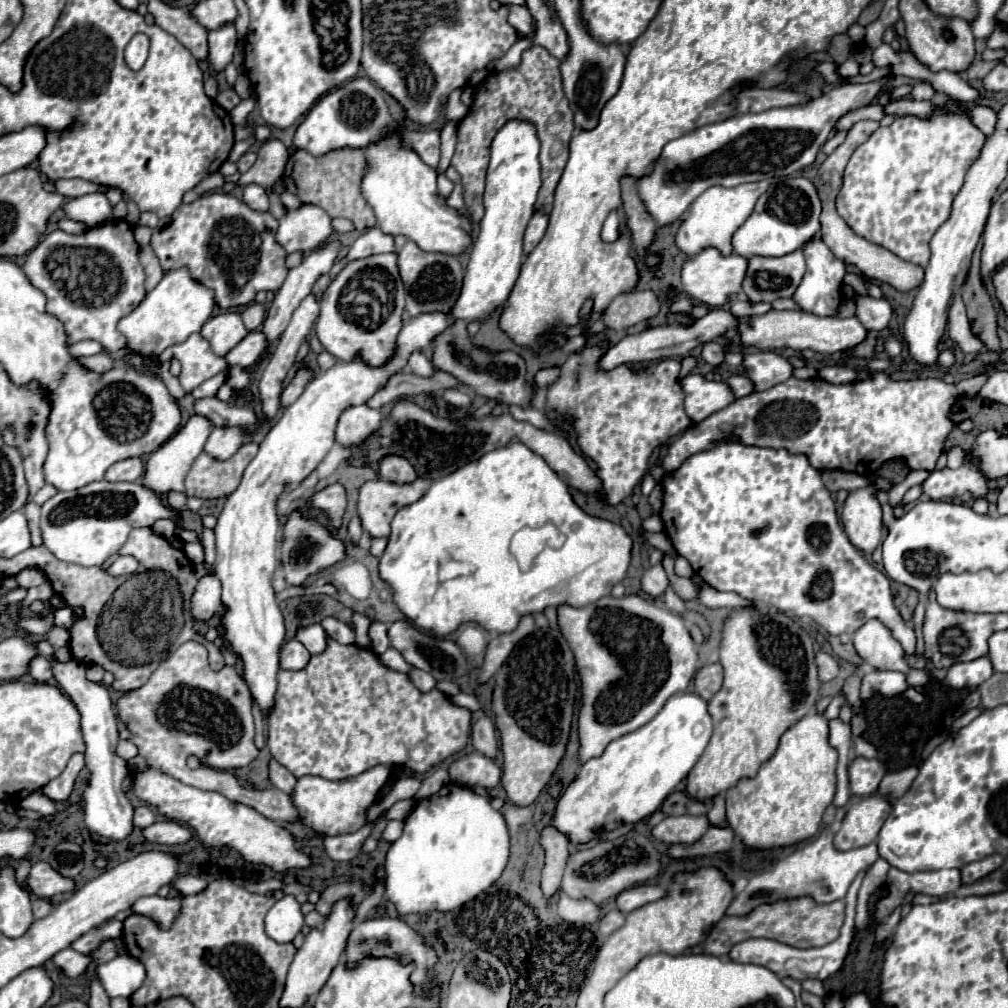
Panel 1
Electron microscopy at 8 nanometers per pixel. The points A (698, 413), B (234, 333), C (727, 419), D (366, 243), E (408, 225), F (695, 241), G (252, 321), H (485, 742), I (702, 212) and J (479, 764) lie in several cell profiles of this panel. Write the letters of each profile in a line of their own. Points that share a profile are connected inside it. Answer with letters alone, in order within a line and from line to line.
A
B
C
D
E
F I
G
H
J

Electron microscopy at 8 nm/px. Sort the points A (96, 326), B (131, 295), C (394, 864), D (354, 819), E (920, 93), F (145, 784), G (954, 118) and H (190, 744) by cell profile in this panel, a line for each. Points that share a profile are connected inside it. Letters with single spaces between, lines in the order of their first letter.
A B
C
D
E
F
G
H

